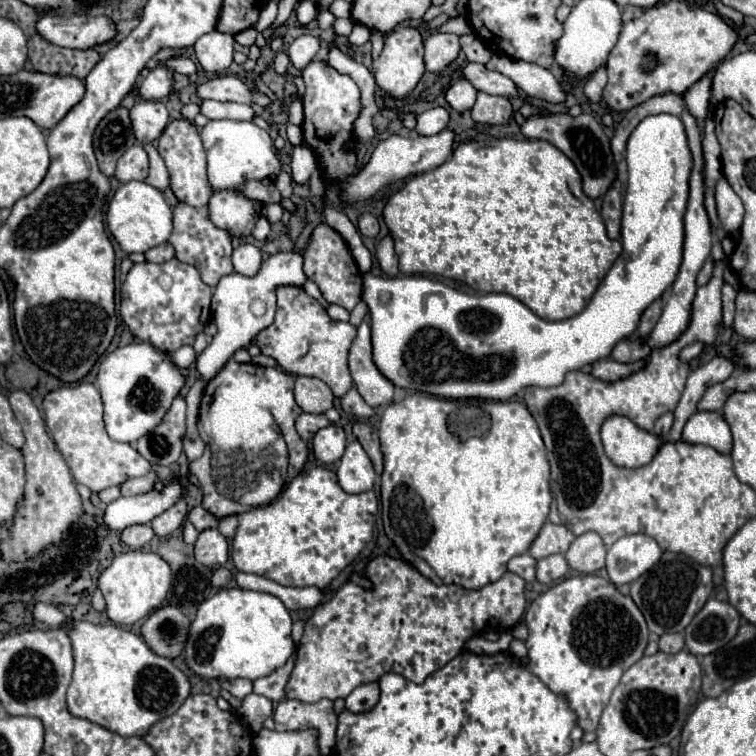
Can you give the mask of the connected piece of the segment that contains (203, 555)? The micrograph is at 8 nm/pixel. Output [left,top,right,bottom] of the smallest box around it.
[194,529,228,567]

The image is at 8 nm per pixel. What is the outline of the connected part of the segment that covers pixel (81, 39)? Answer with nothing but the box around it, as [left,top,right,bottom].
[38,11,116,49]

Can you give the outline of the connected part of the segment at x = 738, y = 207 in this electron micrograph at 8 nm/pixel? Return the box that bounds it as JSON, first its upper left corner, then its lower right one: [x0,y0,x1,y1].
[716,179,744,233]

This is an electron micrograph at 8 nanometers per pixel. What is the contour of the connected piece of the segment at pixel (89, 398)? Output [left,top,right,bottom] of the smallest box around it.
[42,381,152,493]

